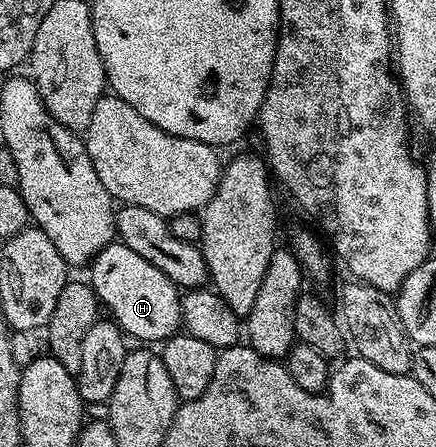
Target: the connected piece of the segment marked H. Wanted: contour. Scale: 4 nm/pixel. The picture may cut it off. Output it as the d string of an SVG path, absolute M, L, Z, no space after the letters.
M122 243L106 245L90 262L90 269L91 288L128 338L136 337L139 343L162 343L180 332L183 320L180 290L153 263L141 259L137 251Z

